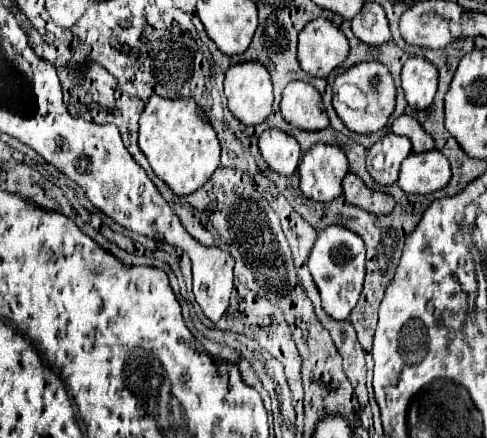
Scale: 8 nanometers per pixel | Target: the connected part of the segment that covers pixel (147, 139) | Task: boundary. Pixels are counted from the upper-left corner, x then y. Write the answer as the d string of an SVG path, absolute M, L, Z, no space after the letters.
M152 96L140 116L140 150L154 174L178 196L188 196L204 186L220 166L220 142L212 124L192 98L166 100Z

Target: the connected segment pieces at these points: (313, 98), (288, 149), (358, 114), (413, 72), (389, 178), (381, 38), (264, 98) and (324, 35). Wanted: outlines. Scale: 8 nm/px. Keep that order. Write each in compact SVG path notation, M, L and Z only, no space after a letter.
M292 82L286 86L280 102L282 118L298 130L324 130L330 126L320 92L306 82Z
M266 130L260 136L260 154L268 168L282 176L292 176L300 164L300 148L298 142L280 132L280 130Z
M362 62L344 72L334 82L334 110L348 130L356 134L374 134L382 130L394 110L396 88L388 68L380 62Z
M420 56L410 58L402 68L402 88L410 108L414 110L428 108L438 88L436 66Z
M386 134L366 152L366 170L378 184L396 184L400 164L412 152L406 136Z
M370 2L364 4L364 10L352 20L352 32L358 40L362 40L368 46L382 46L390 40L388 20L384 14L384 8Z
M258 62L236 64L226 72L224 94L228 110L246 126L256 126L272 112L272 82Z
M326 18L312 20L298 36L298 60L306 74L326 78L348 58L346 36Z

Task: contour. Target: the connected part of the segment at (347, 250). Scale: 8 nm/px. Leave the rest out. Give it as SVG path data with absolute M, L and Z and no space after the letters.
M328 226L318 234L318 240L308 258L308 268L314 284L322 296L322 308L334 320L348 320L354 306L360 300L366 278L366 248L358 234L344 230L342 226Z

